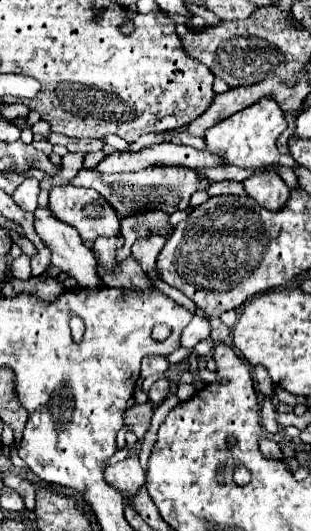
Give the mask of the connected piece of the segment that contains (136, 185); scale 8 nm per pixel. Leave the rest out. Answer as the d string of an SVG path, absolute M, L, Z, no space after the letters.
M155 165L151 169L141 169L135 173L95 173L95 167L81 169L77 173L77 185L79 187L89 187L95 189L105 197L105 201L111 201L111 207L115 213L123 217L131 217L143 211L165 211L165 213L175 213L177 209L183 211L189 205L189 197L195 191L205 191L207 181L201 179L193 169L183 169L183 167L165 167L165 165Z

